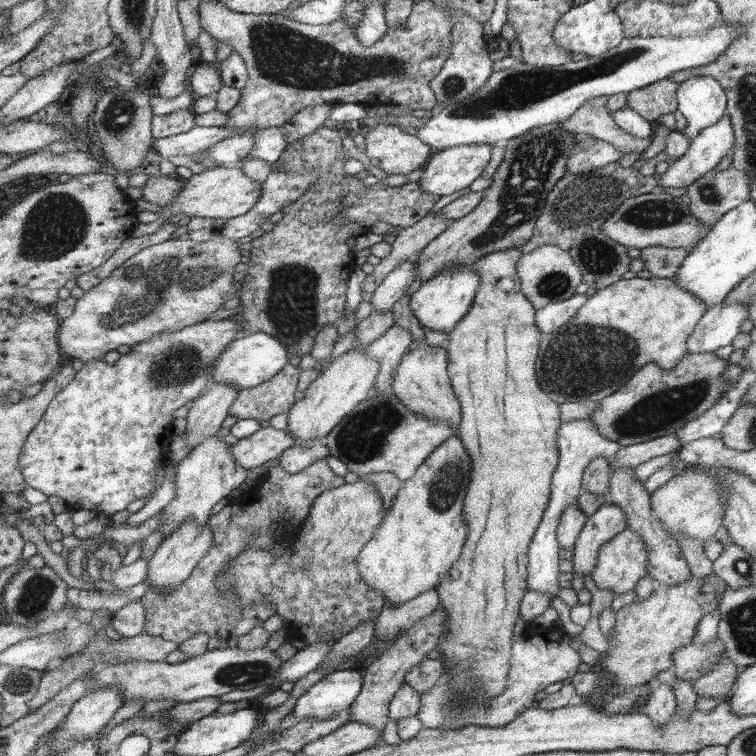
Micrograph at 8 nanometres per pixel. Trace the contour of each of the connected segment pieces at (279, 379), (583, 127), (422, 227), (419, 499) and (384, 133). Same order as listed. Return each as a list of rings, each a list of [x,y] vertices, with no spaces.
[[[288,363],[270,381],[238,391],[230,415],[239,420],[270,421],[274,416],[287,414],[295,404],[301,368]]]
[[[610,96],[591,98],[568,120],[561,122],[560,129],[574,132],[580,137],[588,135],[605,140],[608,144],[615,146],[621,152],[622,157],[630,152],[641,152],[642,155],[651,145],[651,139],[634,136],[618,126],[611,117],[610,110],[605,107],[609,98]]]
[[[439,214],[428,215],[422,221],[415,222],[411,227],[400,228],[401,232],[391,244],[391,253],[382,258],[374,271],[367,275],[361,286],[362,301],[372,302],[372,294],[384,278],[403,262],[415,262],[418,253],[437,236],[450,226],[449,218]]]
[[[458,436],[447,438],[418,470],[404,481],[393,504],[376,529],[375,537],[360,552],[360,574],[374,590],[381,592],[389,604],[404,604],[427,590],[435,589],[458,561],[467,542],[467,522],[464,522],[463,498],[471,480],[471,457]]]
[[[384,125],[369,128],[364,132],[366,143],[366,156],[369,164],[378,166],[389,175],[408,175],[418,167],[428,164],[434,150],[420,137],[406,133],[405,129],[398,125]]]

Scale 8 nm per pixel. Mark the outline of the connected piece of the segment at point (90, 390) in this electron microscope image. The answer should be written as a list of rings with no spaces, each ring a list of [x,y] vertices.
[[[230,318],[216,322],[204,321],[182,328],[180,331],[161,333],[154,336],[150,341],[138,343],[138,345],[132,347],[132,350],[128,354],[120,355],[115,364],[108,365],[103,359],[94,359],[94,361],[84,363],[82,369],[76,372],[75,380],[66,386],[64,390],[61,390],[51,401],[47,413],[43,415],[43,420],[31,432],[27,438],[27,442],[23,445],[22,453],[19,457],[19,466],[22,468],[23,477],[32,488],[40,490],[46,496],[58,496],[58,498],[62,498],[62,500],[65,500],[67,506],[102,512],[102,514],[110,516],[114,512],[126,510],[126,506],[132,500],[138,500],[142,496],[146,496],[146,494],[150,494],[150,492],[155,492],[156,490],[152,490],[152,488],[154,488],[154,478],[156,478],[156,466],[158,466],[158,460],[161,460],[161,466],[164,466],[164,458],[166,456],[154,456],[154,454],[164,454],[162,450],[173,439],[172,432],[174,432],[174,428],[172,428],[172,422],[174,422],[174,412],[182,406],[189,406],[193,402],[192,399],[198,395],[200,390],[213,380],[209,373],[211,364],[216,362],[216,360],[220,360],[220,354],[224,354],[228,346],[241,336],[241,333],[242,321],[234,321],[234,319]]]

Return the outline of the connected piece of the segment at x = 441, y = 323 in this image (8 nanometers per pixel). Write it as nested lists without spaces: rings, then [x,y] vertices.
[[[450,265],[434,278],[422,283],[420,289],[412,294],[410,309],[422,327],[450,334],[470,312],[478,286],[480,286],[480,277],[472,271],[472,268]]]

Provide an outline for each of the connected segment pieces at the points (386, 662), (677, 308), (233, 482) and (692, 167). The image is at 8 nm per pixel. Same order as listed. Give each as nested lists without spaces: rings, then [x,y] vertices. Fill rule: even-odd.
[[[439,607],[438,609],[436,609],[432,614],[429,614],[428,616],[425,616],[424,618],[421,618],[418,622],[415,622],[412,626],[409,626],[409,628],[407,628],[406,630],[403,630],[400,634],[399,637],[392,643],[386,645],[386,647],[382,648],[382,650],[378,651],[377,654],[375,654],[373,656],[373,659],[371,661],[371,663],[367,666],[367,668],[364,670],[363,672],[363,683],[361,686],[361,691],[360,694],[356,697],[356,700],[349,706],[349,714],[351,714],[351,722],[359,722],[360,724],[367,724],[368,726],[371,726],[372,728],[375,728],[376,730],[382,730],[382,736],[383,736],[383,730],[384,727],[389,723],[389,704],[391,703],[391,700],[394,698],[395,692],[401,687],[401,685],[403,684],[403,680],[405,679],[405,674],[409,672],[410,669],[414,668],[419,662],[425,661],[427,659],[426,655],[432,651],[432,650],[440,650],[439,648],[439,640],[445,635],[445,630],[447,629],[446,626],[446,619],[445,619],[445,614],[447,613],[446,610],[442,610],[441,607]]]
[[[651,277],[650,279],[644,278],[630,278],[630,280],[620,280],[611,285],[610,287],[597,290],[592,296],[587,298],[583,309],[579,310],[577,316],[567,325],[562,326],[554,333],[543,334],[542,349],[539,353],[539,360],[535,362],[535,374],[538,376],[539,385],[555,402],[564,404],[564,402],[579,402],[579,400],[598,400],[602,401],[603,398],[610,397],[618,389],[622,389],[624,385],[634,377],[644,365],[650,362],[655,362],[660,368],[664,370],[671,369],[676,366],[680,360],[688,354],[688,338],[695,332],[699,322],[703,319],[703,314],[707,313],[709,308],[706,303],[702,303],[700,299],[696,299],[694,295],[680,289],[676,285],[676,281],[672,278],[657,278]]]
[[[219,430],[203,444],[193,447],[180,461],[175,474],[175,496],[162,508],[163,525],[157,529],[165,537],[175,532],[189,518],[193,518],[199,526],[207,524],[212,516],[213,506],[220,500],[229,498],[230,492],[248,478],[246,469],[242,468],[229,453],[228,444],[218,439],[226,432],[229,433],[229,430]]]
[[[727,113],[712,126],[704,129],[698,137],[691,139],[690,146],[679,159],[661,175],[662,186],[682,189],[697,181],[730,154],[735,145],[734,126]]]

